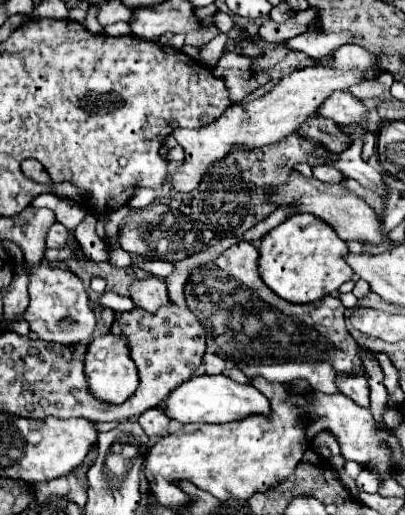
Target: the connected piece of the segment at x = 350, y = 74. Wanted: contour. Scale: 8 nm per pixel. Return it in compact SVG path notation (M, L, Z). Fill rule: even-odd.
M342 45L332 53L328 63L310 65L286 75L278 85L274 85L272 93L262 99L256 99L248 105L230 105L220 121L204 129L174 129L174 139L184 147L186 163L174 173L172 185L178 191L192 191L200 177L206 173L206 167L214 161L224 159L228 153L240 147L262 147L270 143L282 141L286 135L294 133L304 121L314 117L320 105L334 91L348 91L352 85L362 81L376 79L382 73L380 69L380 53L368 51L360 45Z

